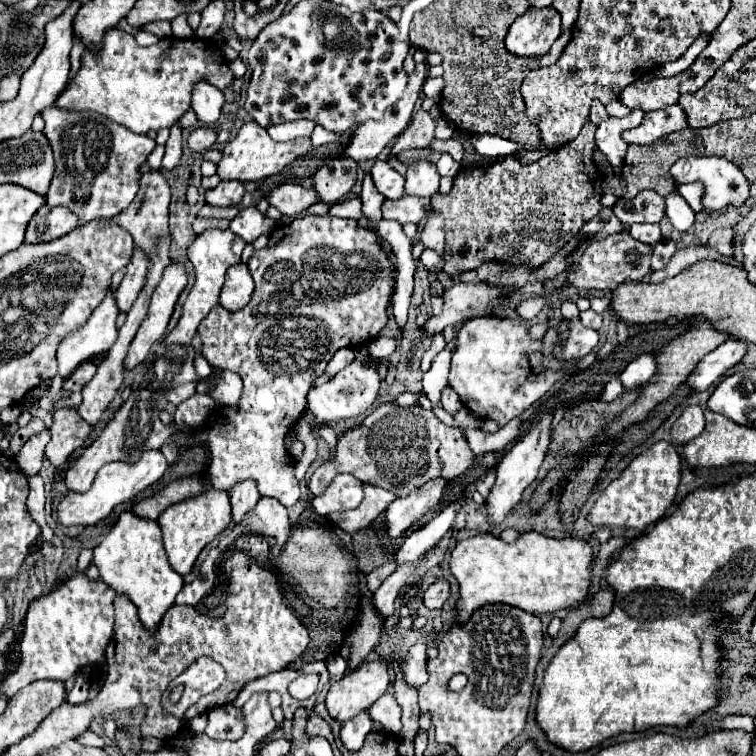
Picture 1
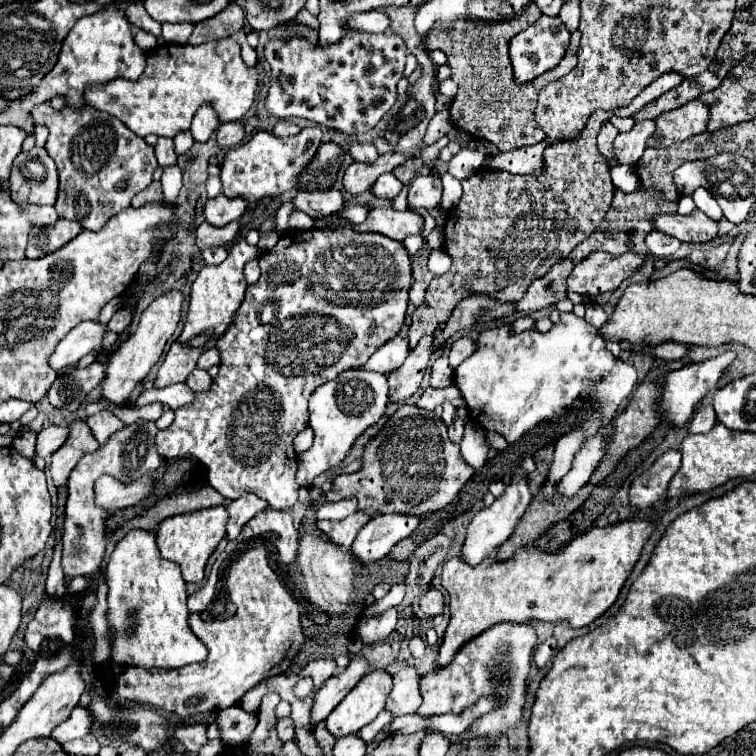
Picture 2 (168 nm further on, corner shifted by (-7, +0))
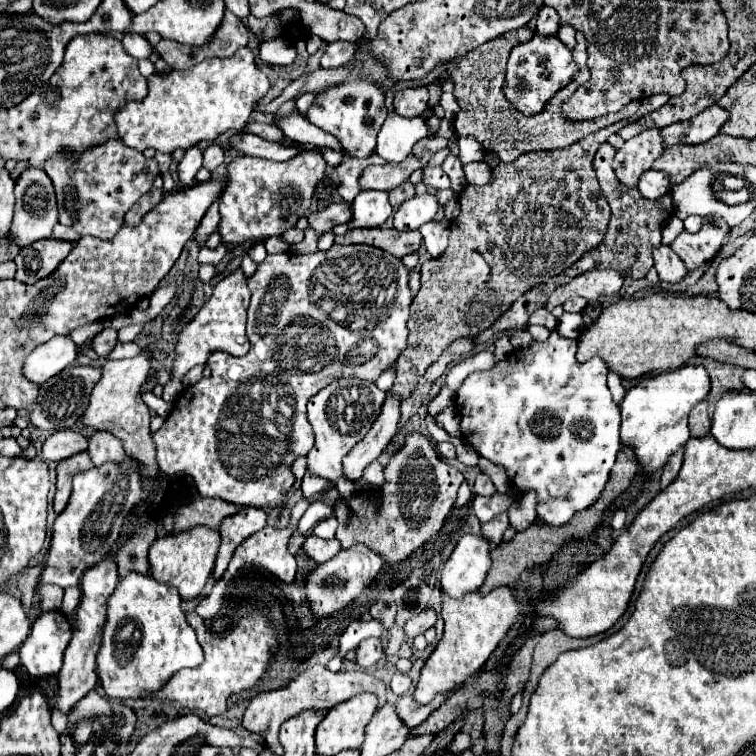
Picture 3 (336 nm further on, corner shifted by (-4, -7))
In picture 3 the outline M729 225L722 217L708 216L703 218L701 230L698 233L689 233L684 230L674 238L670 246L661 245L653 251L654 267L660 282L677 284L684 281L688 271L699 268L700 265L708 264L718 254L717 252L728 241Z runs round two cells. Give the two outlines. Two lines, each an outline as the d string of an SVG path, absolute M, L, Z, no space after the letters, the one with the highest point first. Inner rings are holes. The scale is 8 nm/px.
M708 216L703 218L701 230L689 233L684 230L674 238L670 249L681 259L688 271L708 264L718 254L717 252L728 241L729 225L722 217Z
M661 245L653 251L654 267L660 282L666 284L677 284L684 281L687 276L685 264L682 264L681 259L670 249L670 246Z

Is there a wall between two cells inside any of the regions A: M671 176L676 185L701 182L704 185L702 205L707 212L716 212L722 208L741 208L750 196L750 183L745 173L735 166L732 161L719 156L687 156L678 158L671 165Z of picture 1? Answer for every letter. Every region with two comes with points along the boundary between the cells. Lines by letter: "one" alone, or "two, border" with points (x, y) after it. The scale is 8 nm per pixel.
A: one

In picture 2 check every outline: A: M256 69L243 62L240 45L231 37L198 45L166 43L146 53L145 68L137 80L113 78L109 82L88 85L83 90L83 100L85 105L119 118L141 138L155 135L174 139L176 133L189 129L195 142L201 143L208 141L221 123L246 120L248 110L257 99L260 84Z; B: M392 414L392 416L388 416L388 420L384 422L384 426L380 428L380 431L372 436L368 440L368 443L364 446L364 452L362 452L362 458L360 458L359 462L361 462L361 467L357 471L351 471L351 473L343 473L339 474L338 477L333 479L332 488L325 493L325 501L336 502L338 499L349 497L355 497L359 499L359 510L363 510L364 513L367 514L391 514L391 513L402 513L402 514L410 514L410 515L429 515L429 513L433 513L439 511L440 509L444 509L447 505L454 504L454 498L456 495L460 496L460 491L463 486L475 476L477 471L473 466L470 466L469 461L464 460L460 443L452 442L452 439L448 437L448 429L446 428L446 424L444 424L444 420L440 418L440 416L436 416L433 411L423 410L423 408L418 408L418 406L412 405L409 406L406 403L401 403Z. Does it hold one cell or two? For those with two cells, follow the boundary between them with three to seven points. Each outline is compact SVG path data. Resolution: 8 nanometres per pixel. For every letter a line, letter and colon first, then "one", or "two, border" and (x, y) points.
A: two, border (221, 122), (210, 104), (204, 102), (197, 108), (189, 129)
B: one

